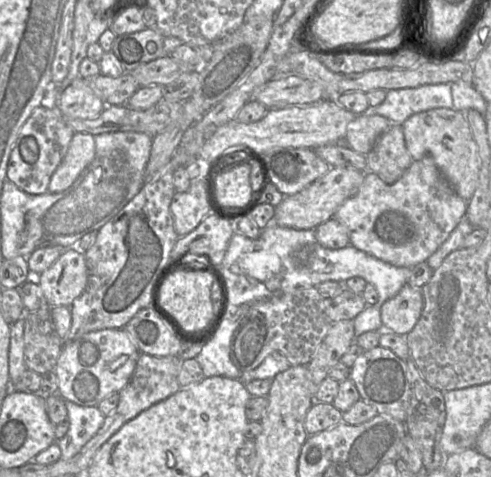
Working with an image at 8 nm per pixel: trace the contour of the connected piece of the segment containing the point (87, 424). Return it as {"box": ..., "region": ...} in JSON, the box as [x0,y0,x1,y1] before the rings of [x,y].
{"box":[55,400,105,460],"region":[[[64,400],[67,409],[69,429],[65,436],[55,442],[61,451],[62,460],[78,454],[103,426],[105,417],[98,407],[84,407]]]}

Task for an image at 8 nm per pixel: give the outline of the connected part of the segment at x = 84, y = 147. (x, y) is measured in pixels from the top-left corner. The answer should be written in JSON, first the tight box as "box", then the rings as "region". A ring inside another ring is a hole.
{"box":[48,132,94,193],"region":[[[75,132],[66,155],[50,179],[48,192],[60,193],[68,189],[92,162],[94,156],[94,136]]]}

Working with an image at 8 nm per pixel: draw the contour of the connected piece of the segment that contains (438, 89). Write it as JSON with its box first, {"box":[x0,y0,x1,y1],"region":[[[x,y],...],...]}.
{"box":[363,84,453,125],"region":[[[451,84],[387,90],[384,102],[374,107],[369,106],[363,114],[377,114],[393,124],[402,125],[413,114],[435,108],[453,108]]]}

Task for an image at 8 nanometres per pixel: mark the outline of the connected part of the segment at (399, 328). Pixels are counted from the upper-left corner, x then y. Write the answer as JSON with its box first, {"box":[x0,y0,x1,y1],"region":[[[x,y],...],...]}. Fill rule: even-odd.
{"box":[381,283,424,335],"region":[[[406,283],[399,292],[384,302],[381,320],[396,334],[407,335],[418,321],[424,306],[421,287]]]}

